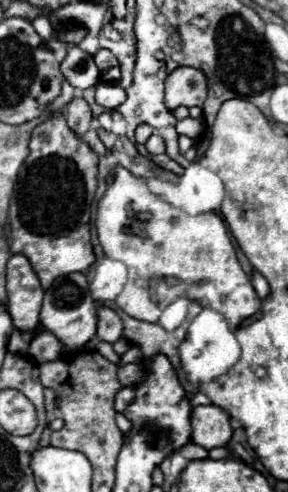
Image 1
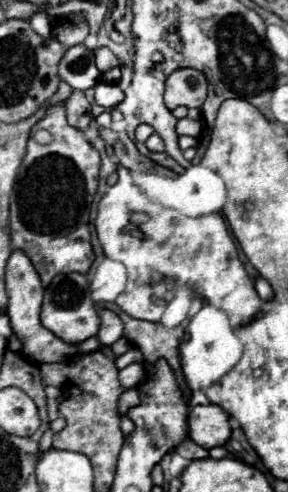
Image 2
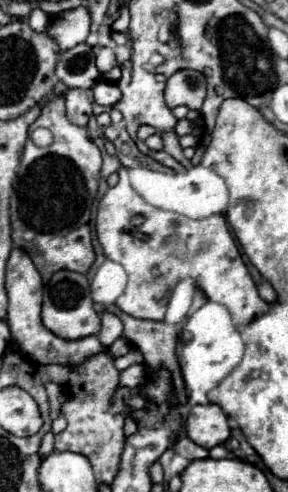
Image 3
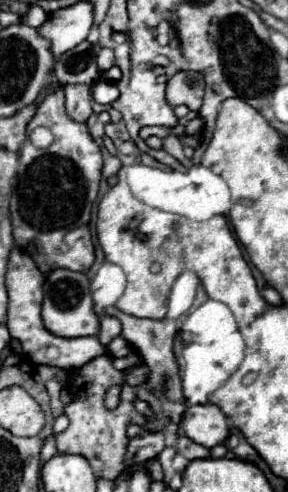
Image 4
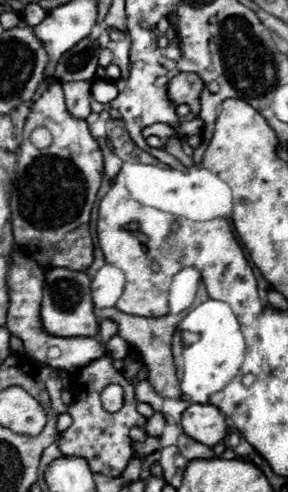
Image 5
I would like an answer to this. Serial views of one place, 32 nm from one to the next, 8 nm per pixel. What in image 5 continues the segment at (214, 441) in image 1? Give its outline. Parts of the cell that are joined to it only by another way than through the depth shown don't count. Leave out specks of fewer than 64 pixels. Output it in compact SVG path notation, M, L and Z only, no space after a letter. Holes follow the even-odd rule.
M190 404L182 412L180 426L190 438L206 446L214 446L222 442L224 436L228 434L224 414L212 404Z

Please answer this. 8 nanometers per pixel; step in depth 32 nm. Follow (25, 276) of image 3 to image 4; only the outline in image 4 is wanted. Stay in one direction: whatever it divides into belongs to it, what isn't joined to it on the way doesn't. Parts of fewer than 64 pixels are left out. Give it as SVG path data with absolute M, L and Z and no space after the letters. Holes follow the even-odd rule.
M14 248L10 254L8 262L8 274L6 274L6 288L8 288L8 330L12 338L22 342L24 354L34 362L34 364L46 364L46 366L56 366L62 370L78 370L86 362L90 362L96 356L106 354L106 346L100 344L96 336L86 336L86 338L58 338L50 334L44 324L40 322L40 304L42 304L42 284L44 284L44 274L38 270L36 262L24 254L20 248Z

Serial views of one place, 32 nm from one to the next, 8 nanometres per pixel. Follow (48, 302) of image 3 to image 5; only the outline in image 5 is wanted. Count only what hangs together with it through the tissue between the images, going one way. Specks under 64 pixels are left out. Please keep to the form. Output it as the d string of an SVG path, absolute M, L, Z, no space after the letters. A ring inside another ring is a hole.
M50 268L46 272L46 286L44 298L40 308L42 328L52 336L96 336L98 322L94 316L94 304L90 296L90 278L86 272L70 270L70 268Z

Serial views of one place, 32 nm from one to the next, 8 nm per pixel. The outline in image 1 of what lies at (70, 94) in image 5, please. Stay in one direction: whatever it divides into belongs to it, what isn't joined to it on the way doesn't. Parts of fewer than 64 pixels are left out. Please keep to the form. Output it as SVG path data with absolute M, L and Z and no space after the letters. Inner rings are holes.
M74 96L66 106L66 122L78 136L84 136L88 132L92 124L92 114L88 102L82 96Z

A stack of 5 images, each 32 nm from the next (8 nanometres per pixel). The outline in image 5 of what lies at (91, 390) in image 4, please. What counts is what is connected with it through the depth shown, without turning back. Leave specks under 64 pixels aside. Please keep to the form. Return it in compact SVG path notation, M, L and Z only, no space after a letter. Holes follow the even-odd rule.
M102 358L98 362L92 362L86 366L80 374L76 374L78 386L76 386L76 400L70 404L68 414L74 418L74 424L66 430L66 438L58 438L58 446L64 452L64 456L72 458L84 458L90 466L92 472L100 472L106 476L120 476L132 458L132 438L130 438L130 428L146 426L146 418L138 414L136 410L136 398L134 398L134 386L122 376L120 370L112 366L110 358ZM110 372L110 374L106 374ZM106 384L120 384L124 388L124 406L120 412L106 414L100 402L100 394L106 388ZM118 424L118 426L116 426ZM66 444L66 448L64 448Z

